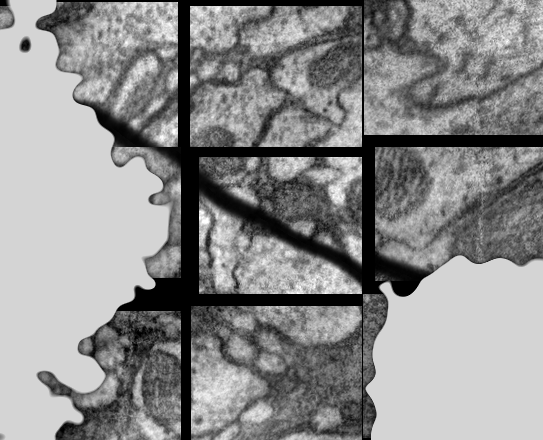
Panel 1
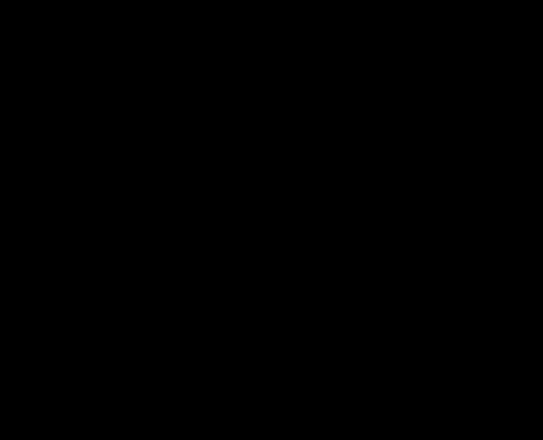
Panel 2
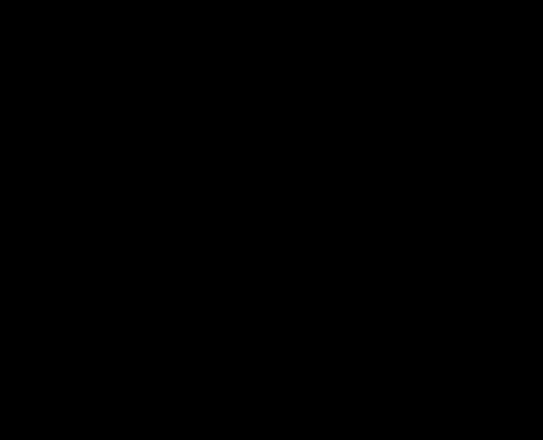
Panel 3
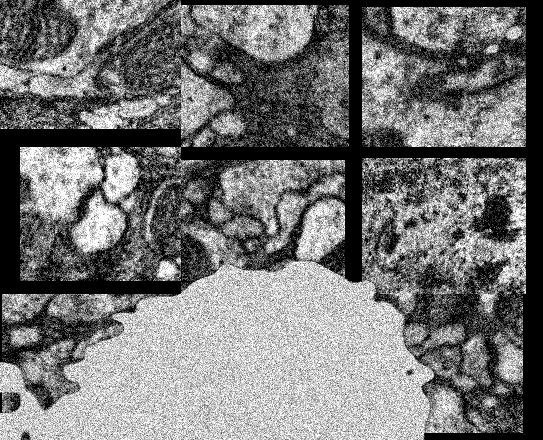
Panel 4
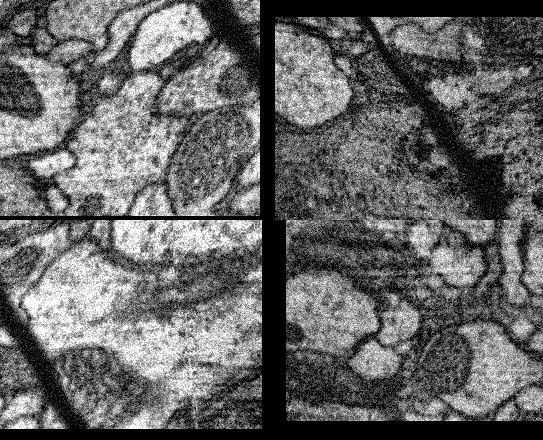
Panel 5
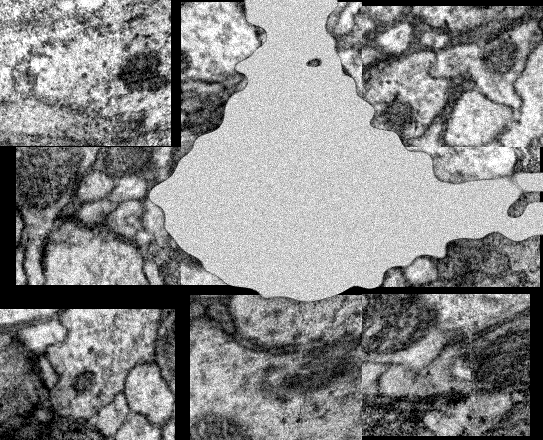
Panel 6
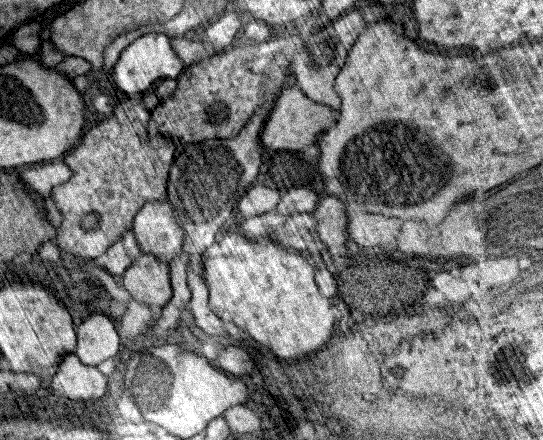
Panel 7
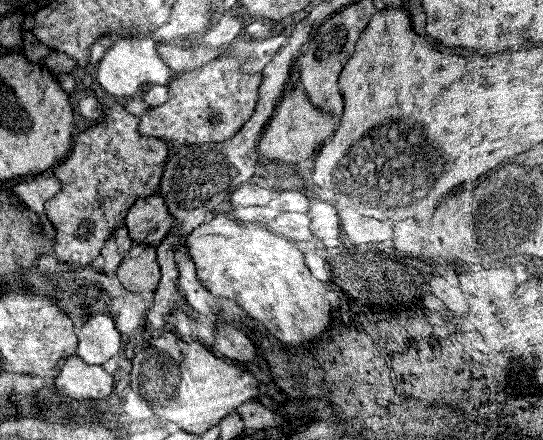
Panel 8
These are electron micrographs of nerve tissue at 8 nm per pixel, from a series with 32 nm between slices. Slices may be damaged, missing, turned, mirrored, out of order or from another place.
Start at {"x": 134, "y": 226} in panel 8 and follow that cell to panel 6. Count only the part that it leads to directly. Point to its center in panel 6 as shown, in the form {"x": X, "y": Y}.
{"x": 146, "y": 391}

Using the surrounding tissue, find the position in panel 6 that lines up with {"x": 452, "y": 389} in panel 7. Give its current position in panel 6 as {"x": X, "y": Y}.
{"x": 84, "y": 93}

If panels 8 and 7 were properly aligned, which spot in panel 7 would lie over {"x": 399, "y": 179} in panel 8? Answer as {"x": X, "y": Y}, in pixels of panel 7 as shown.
{"x": 409, "y": 175}

